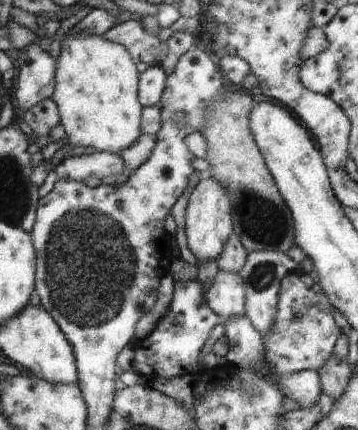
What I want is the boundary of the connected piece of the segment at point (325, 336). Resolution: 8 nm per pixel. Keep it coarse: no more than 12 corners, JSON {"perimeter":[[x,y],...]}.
{"perimeter":[[298,269],[282,278],[272,375],[317,371],[342,330],[323,288]]}

